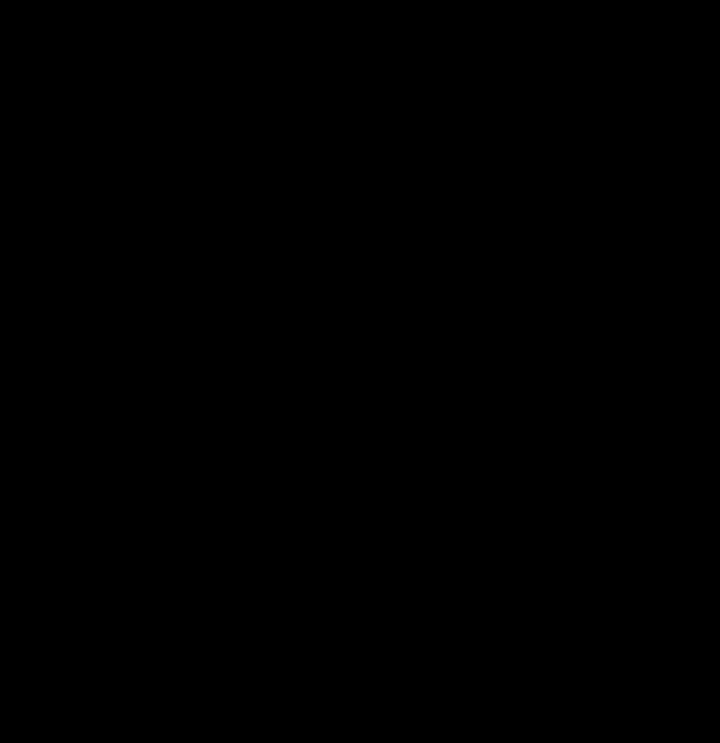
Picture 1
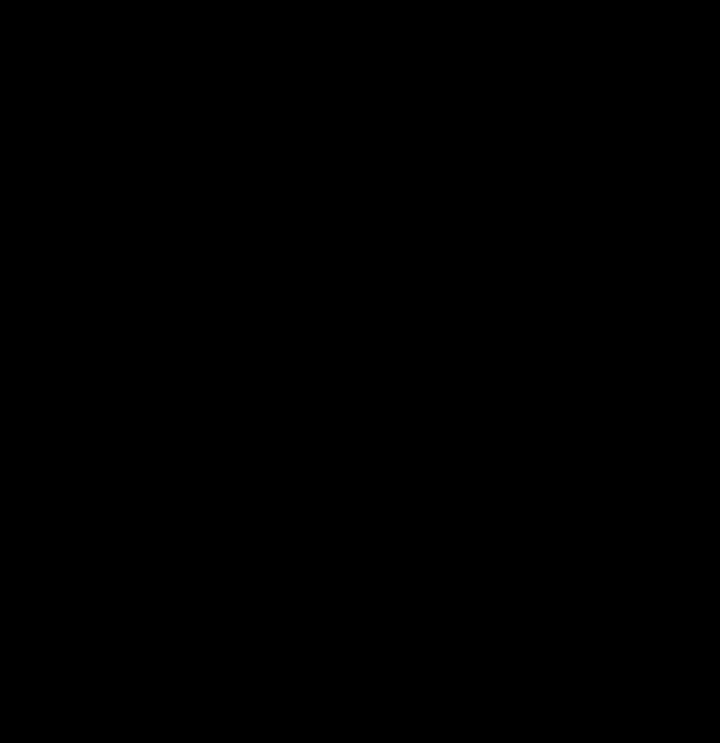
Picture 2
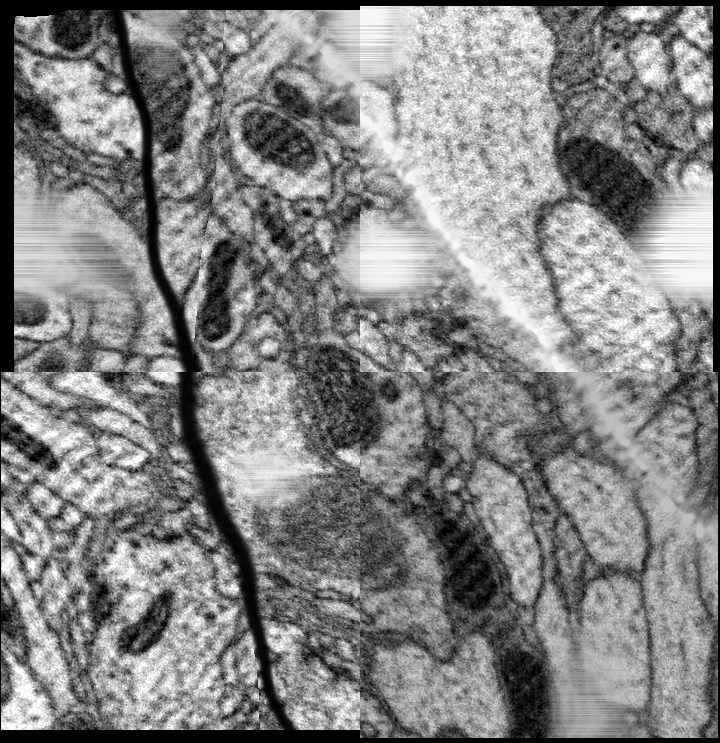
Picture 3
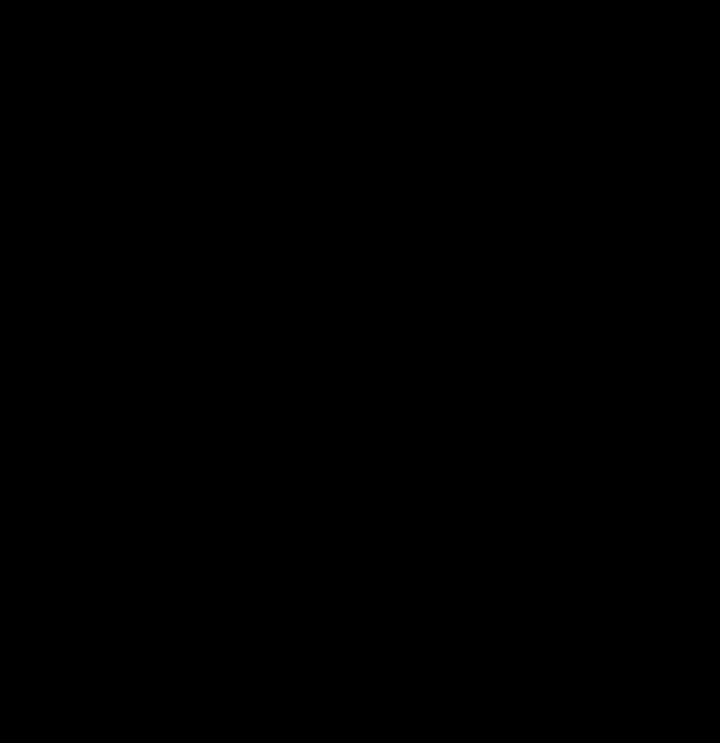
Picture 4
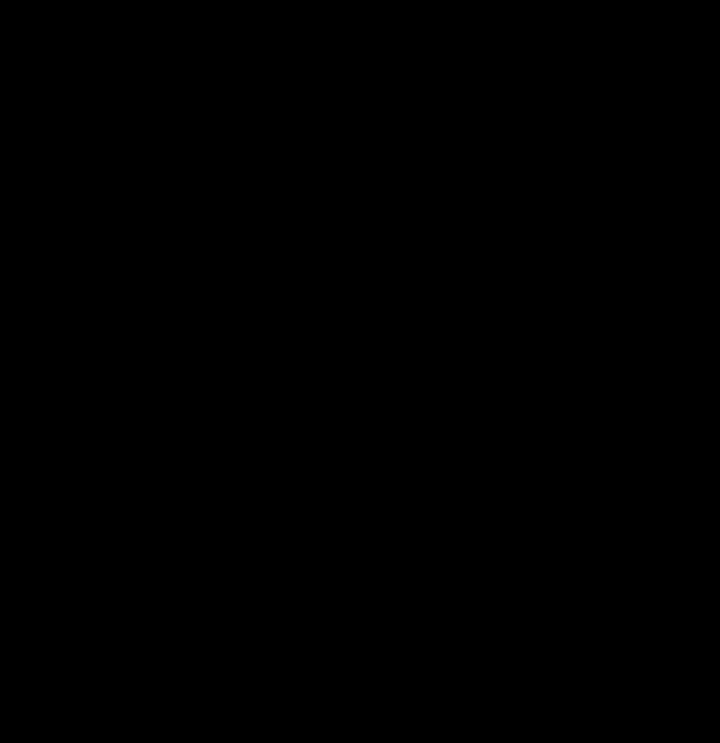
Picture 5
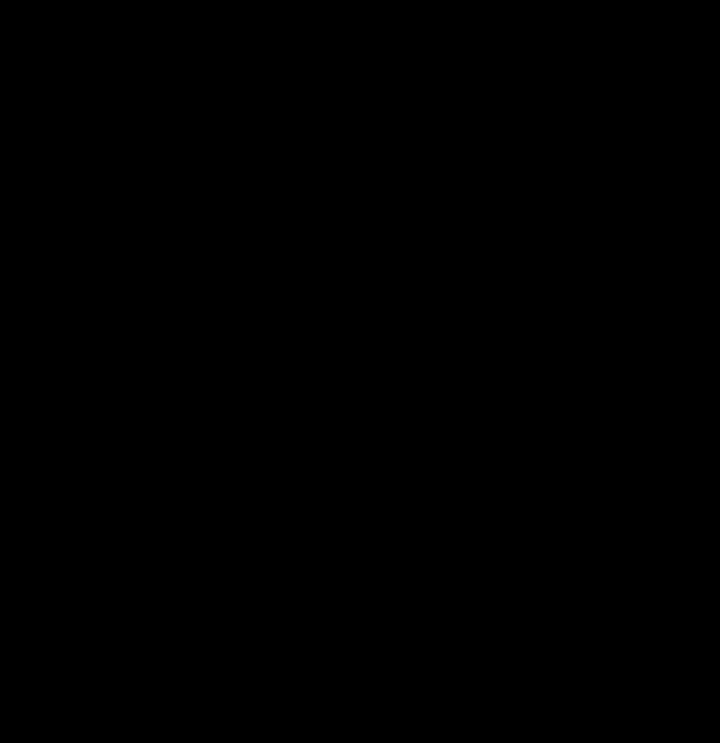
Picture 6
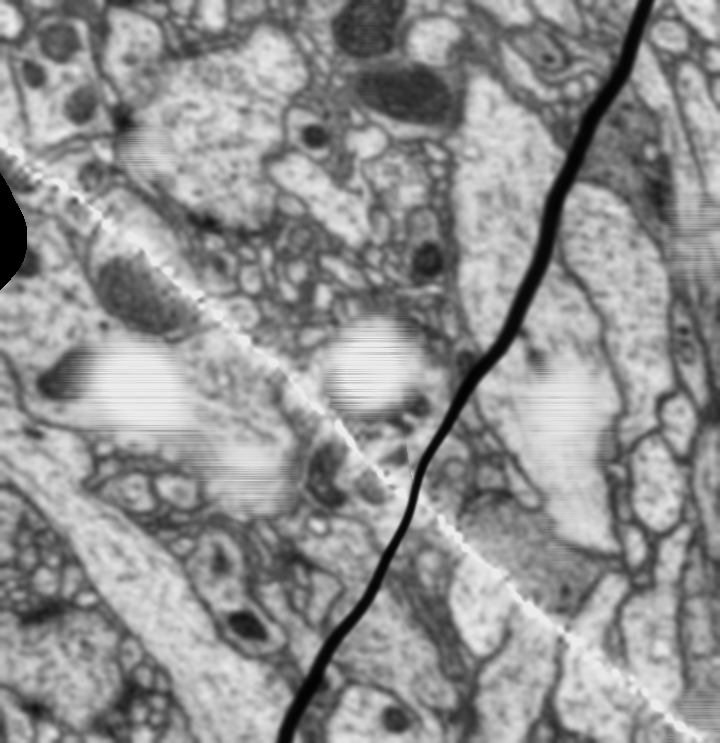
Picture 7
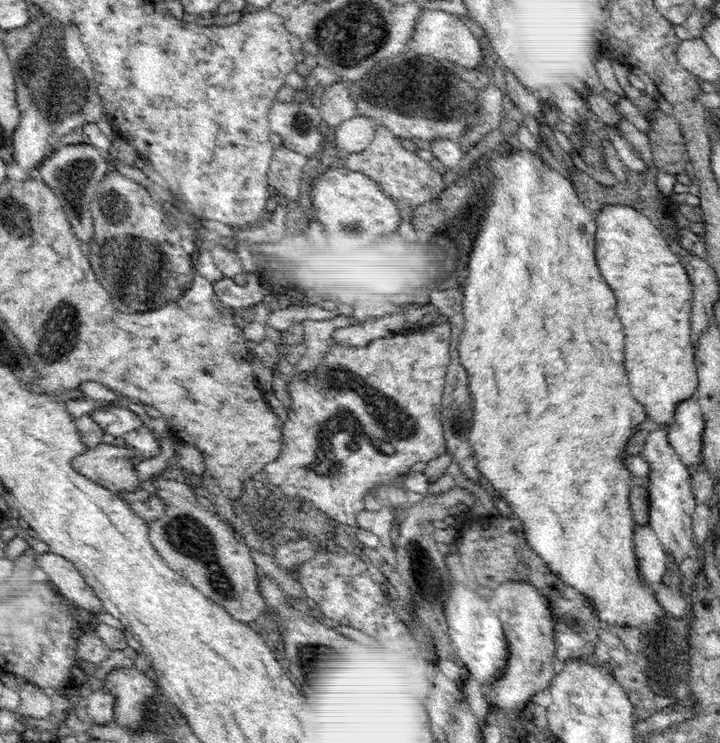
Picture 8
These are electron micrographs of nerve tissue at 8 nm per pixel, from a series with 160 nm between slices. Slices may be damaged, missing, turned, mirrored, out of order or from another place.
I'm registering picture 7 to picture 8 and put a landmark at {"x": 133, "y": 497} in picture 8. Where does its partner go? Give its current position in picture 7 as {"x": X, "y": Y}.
{"x": 161, "y": 520}

